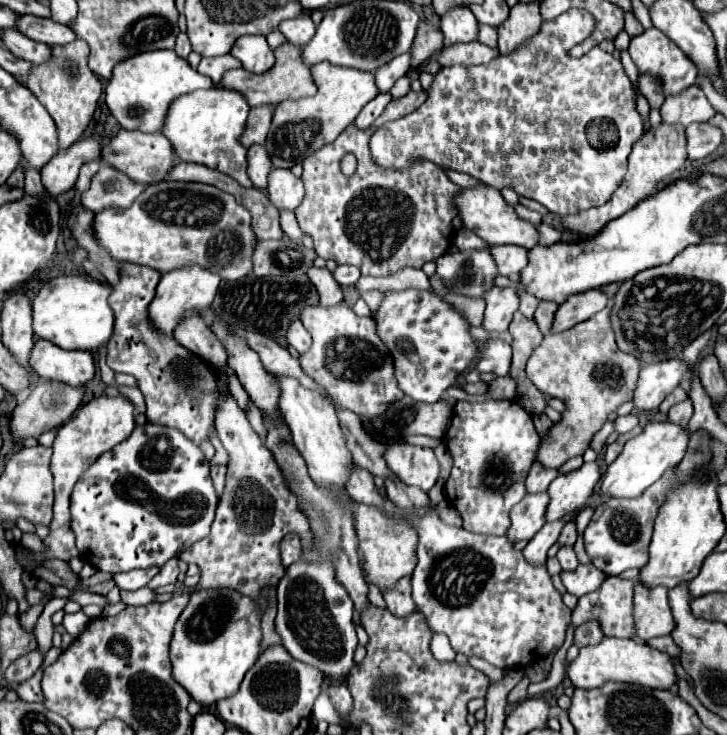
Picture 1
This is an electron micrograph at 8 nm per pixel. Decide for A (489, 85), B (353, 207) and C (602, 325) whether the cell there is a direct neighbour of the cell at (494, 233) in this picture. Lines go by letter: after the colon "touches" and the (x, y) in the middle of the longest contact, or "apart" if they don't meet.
A: touches (491, 186)
B: touches (451, 201)
C: apart

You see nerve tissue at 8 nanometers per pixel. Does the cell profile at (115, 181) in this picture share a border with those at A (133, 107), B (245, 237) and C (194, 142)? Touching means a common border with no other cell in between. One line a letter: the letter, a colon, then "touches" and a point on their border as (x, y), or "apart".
A: apart
B: touches (122, 207)
C: apart

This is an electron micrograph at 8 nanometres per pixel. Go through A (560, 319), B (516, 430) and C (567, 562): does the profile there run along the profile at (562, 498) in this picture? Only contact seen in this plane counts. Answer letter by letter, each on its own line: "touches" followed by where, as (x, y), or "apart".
A: apart
B: apart
C: apart

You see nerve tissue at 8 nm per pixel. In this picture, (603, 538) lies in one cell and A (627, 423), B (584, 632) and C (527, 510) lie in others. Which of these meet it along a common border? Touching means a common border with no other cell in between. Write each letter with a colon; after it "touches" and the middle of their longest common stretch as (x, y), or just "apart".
A: apart
B: apart
C: apart

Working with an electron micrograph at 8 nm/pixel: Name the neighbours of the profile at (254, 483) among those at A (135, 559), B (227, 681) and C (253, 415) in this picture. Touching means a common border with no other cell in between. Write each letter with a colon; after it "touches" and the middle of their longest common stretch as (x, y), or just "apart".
A: touches (207, 534)
B: touches (234, 588)
C: touches (252, 427)

